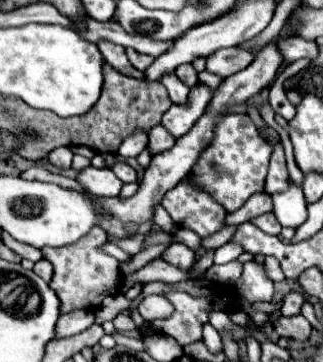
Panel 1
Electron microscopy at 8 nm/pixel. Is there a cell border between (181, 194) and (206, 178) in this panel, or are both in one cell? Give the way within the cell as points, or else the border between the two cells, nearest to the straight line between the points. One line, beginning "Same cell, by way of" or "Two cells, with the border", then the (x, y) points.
Two cells, with the border (188, 177), (193, 179), (198, 187), (209, 192), (219, 204), (222, 204), (222, 207), (225, 207), (228, 213)

